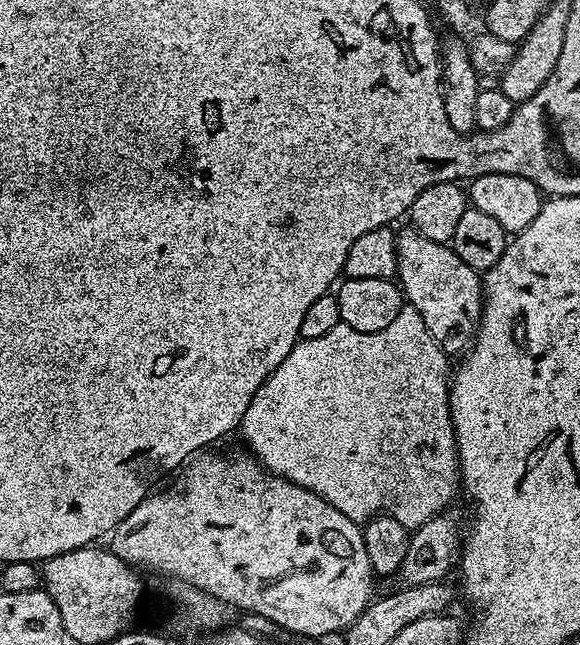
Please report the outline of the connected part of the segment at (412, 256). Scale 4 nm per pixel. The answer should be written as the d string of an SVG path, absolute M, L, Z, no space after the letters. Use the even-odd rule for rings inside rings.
M406 226L395 233L396 239L396 274L400 291L405 301L422 314L422 322L437 338L443 336L468 336L475 333L480 313L484 306L482 295L482 276L475 272L451 246L431 241L416 232L412 226Z

